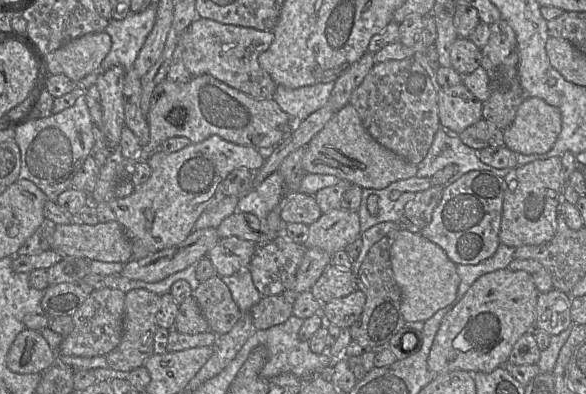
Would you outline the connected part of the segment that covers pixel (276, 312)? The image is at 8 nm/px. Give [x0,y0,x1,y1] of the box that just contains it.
[250,295,293,330]

